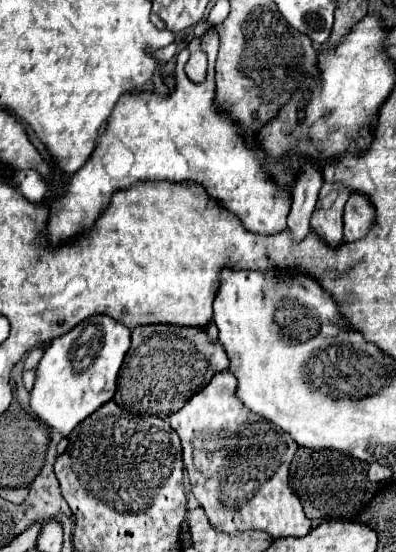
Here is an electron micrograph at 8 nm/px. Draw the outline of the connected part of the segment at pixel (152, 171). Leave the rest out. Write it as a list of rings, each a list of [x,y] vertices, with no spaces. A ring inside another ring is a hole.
[[[211,34],[203,40],[201,48],[209,56],[209,70],[207,78],[201,84],[195,84],[187,78],[185,74],[185,62],[189,60],[189,50],[185,48],[179,54],[179,72],[177,72],[177,86],[175,92],[169,96],[157,96],[153,92],[141,92],[141,94],[125,94],[119,98],[115,110],[111,112],[111,118],[107,120],[107,128],[99,138],[97,148],[93,150],[91,158],[73,174],[69,188],[63,192],[63,196],[51,206],[51,242],[59,242],[59,238],[73,238],[79,234],[79,230],[87,230],[91,222],[99,216],[99,212],[107,206],[111,194],[115,190],[129,188],[141,180],[169,180],[169,182],[197,182],[203,184],[205,190],[217,198],[229,212],[233,212],[247,230],[251,232],[263,232],[263,234],[275,234],[285,228],[285,218],[289,214],[291,206],[291,192],[287,190],[277,190],[275,184],[271,182],[269,174],[259,166],[259,158],[251,154],[243,146],[243,136],[215,106],[211,106],[213,96],[215,96],[215,64],[219,50],[219,37],[217,34]],[[119,152],[127,152],[131,158],[125,162],[125,172],[121,176],[119,172]]]

